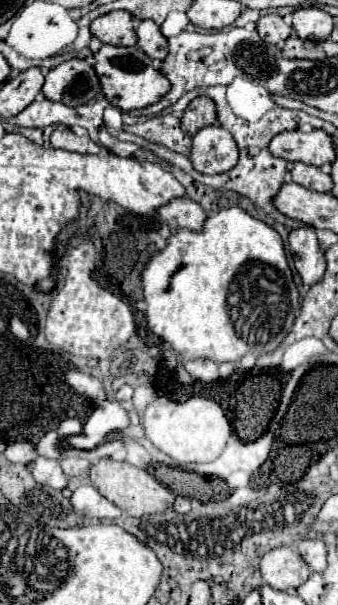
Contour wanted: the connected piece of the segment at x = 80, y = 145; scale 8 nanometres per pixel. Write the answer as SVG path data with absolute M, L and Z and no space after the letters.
M56 127L52 137L52 147L54 149L64 149L64 151L74 151L74 153L98 153L100 147L88 137L88 135L76 135L68 127Z

